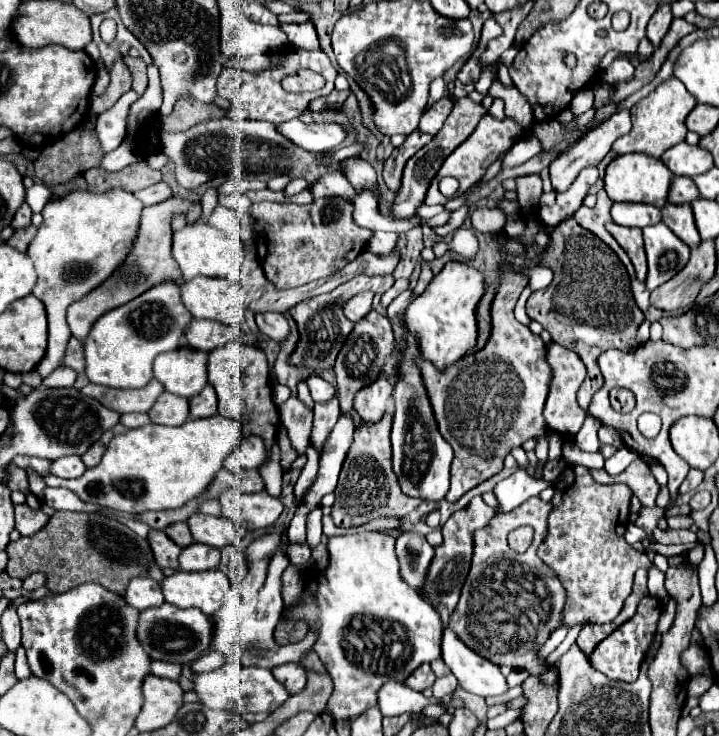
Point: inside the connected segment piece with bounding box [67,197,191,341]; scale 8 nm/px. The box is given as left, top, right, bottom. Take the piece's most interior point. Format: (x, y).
(149, 263)

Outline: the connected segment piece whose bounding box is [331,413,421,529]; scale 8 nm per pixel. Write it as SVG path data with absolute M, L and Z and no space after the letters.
M387 413L383 421L375 423L363 423L355 431L353 445L347 453L347 459L343 463L343 471L339 475L339 485L335 489L335 503L331 507L331 517L337 527L359 527L371 519L377 517L405 517L411 513L421 499L407 499L407 495L401 493L397 475L393 473L391 467L391 441L389 441L389 431L391 431L391 415Z

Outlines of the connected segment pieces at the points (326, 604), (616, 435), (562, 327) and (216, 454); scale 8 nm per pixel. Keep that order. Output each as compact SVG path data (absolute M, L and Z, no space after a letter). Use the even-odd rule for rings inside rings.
M347 533L343 536L335 536L329 539L329 553L331 553L331 561L329 561L329 567L321 573L315 573L315 579L319 583L319 591L317 591L317 599L313 601L311 595L303 593L303 599L301 599L301 605L293 607L291 609L291 617L295 619L307 619L311 629L319 629L319 639L315 643L315 653L319 655L319 659L323 661L327 673L333 677L333 683L335 683L335 689L333 689L333 695L327 703L327 713L333 715L333 719L341 719L341 717L353 717L353 715L359 715L363 709L367 707L373 707L377 703L377 691L387 683L387 681L401 681L405 683L405 679L423 663L431 663L433 659L439 659L439 631L443 631L441 623L439 623L439 615L435 615L435 609L423 601L421 597L415 595L415 591L411 591L407 587L407 583L403 583L403 579L399 577L399 561L395 559L395 537L391 535L385 535L385 533ZM355 619L361 619L361 629L353 629L353 621Z
M601 425L601 427L599 427L599 441L601 441L601 443L611 443L611 445L615 445L617 449L623 447L621 433L619 433L615 427L609 427L609 425Z
M569 219L565 223L561 223L553 235L551 235L551 243L549 247L545 249L543 253L543 259L541 259L541 265L549 267L555 277L553 277L553 283L547 287L547 289L541 289L541 291L535 291L529 301L527 301L527 315L531 319L535 319L537 323L541 323L549 333L551 333L552 341L575 351L581 361L585 363L587 367L587 379L583 381L583 385L579 387L579 393L577 393L577 401L581 405L581 409L589 413L589 403L591 403L591 397L601 389L603 385L603 375L599 371L599 365L597 365L597 359L603 351L607 349L619 349L619 351L635 351L637 347L637 341L635 341L635 335L637 335L637 329L639 325L643 323L643 313L641 309L637 307L633 295L631 295L631 287L629 287L629 273L625 269L625 265L619 261L619 257L603 243L599 241L597 237L593 237L593 233L589 233L587 229L583 229L581 225L577 225L575 219Z
M221 415L189 419L179 427L149 423L111 439L101 463L87 469L81 477L69 481L47 475L43 481L47 487L67 487L81 499L123 513L177 509L209 487L215 473L221 469L221 463L239 441L241 423Z

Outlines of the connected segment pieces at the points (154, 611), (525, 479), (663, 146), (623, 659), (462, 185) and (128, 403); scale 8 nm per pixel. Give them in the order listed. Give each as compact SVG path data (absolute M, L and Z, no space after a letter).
M163 603L159 607L143 609L139 613L137 623L137 641L145 649L145 653L155 661L169 663L191 663L199 659L211 645L213 639L213 621L199 609L181 609L171 603Z
M517 471L511 477L499 481L493 489L495 497L497 497L497 513L509 513L515 507L519 507L523 501L527 501L531 495L539 495L543 489L553 487L557 481L537 481L533 479L527 471Z
M671 77L671 79L663 81L653 93L649 93L645 99L641 99L631 109L633 129L613 143L613 151L617 155L637 151L637 153L647 153L651 157L661 157L663 151L667 151L671 145L677 145L677 143L685 141L685 135L687 135L685 117L691 113L691 109L695 105L697 105L697 101L689 95L685 85L677 77Z
M651 595L643 597L639 601L637 613L627 623L623 623L615 633L611 633L607 639L603 639L599 643L599 647L595 647L591 651L591 655L589 655L591 667L595 667L603 675L607 675L609 679L633 683L639 675L639 667L641 667L641 663L643 663L643 659L651 647L651 641L655 637L655 627L657 627L659 617L661 617L661 601L651 597Z
M485 115L485 117L479 121L479 127L471 133L471 137L469 137L465 143L461 143L461 145L445 159L445 163L443 163L441 169L437 171L437 177L431 181L431 185L429 185L429 189L427 189L425 203L427 203L427 205L445 205L445 203L449 201L449 199L443 197L443 195L439 193L439 189L437 189L437 183L439 183L441 177L445 177L445 175L451 175L451 177L455 177L455 179L459 181L459 191L457 191L457 195L463 195L471 185L475 185L475 183L485 175L485 171L489 169L489 165L491 165L503 151L507 151L507 149L513 145L513 141L519 139L519 137L523 137L523 129L521 129L515 121L511 121L511 119L497 121L495 117Z
M151 379L143 389L109 389L103 385L89 383L81 393L97 399L105 407L117 413L145 413L153 407L155 399L163 393L163 385L157 379Z

